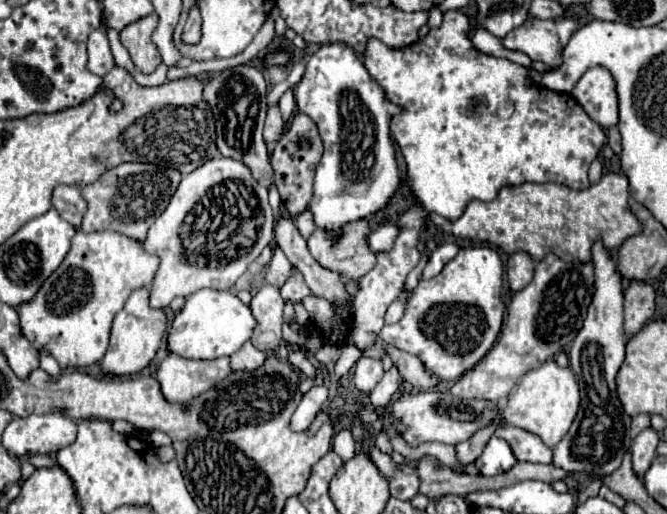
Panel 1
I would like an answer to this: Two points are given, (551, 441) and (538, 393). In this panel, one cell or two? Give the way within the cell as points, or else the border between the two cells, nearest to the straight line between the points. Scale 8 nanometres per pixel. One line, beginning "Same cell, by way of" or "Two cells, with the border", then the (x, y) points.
Same cell, by way of (550, 441)

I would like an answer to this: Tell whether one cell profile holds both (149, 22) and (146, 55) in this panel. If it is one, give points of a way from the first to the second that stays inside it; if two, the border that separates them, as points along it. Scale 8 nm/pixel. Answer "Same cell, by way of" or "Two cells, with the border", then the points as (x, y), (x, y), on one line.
Same cell, by way of (142, 40)

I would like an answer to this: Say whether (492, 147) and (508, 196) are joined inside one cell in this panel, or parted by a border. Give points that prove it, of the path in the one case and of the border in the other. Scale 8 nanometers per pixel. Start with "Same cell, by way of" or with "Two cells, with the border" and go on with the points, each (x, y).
Two cells, with the border (469, 204), (475, 199), (486, 202), (493, 201), (499, 194), (499, 191), (506, 186), (517, 186), (526, 182), (546, 183)

